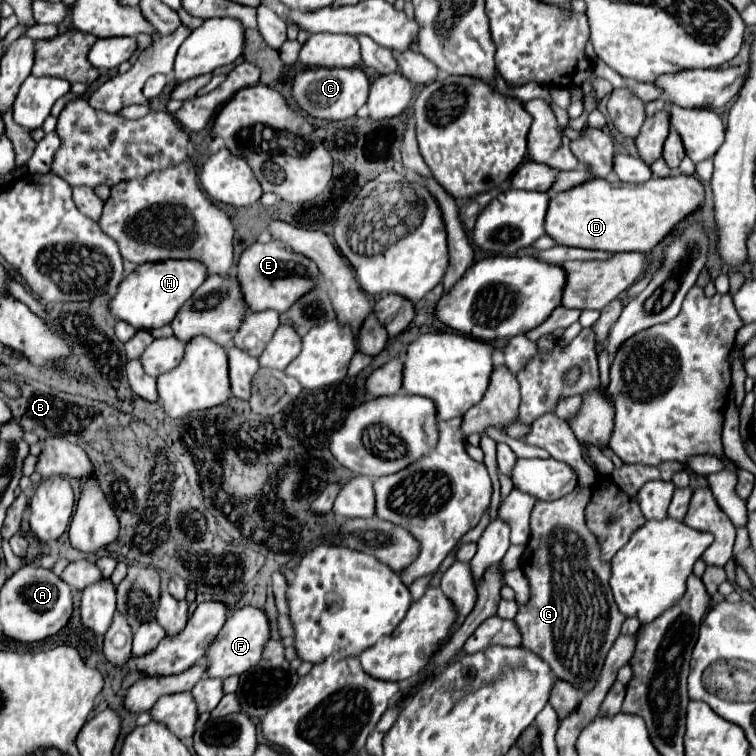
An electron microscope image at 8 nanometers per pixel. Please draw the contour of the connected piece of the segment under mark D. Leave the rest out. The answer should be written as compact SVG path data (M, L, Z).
M666 176L666 178L650 178L644 184L628 184L628 182L612 182L606 178L588 178L580 186L574 186L560 194L550 194L550 208L546 214L546 234L554 236L556 244L566 244L574 248L590 248L604 252L652 252L672 230L690 214L694 214L704 204L706 192L698 176Z

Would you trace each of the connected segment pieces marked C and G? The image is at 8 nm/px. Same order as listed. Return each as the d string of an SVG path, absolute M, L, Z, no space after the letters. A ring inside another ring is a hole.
M316 68L306 70L294 80L294 100L306 114L326 120L344 120L354 116L368 100L370 80L362 68Z
M576 488L562 500L534 506L532 540L520 564L530 582L530 600L520 606L514 618L522 634L522 648L548 662L560 680L582 684L582 692L594 684L594 676L602 670L602 660L626 620L618 612L608 586L610 566L600 562L598 542L584 522L584 506L590 494L590 488Z

